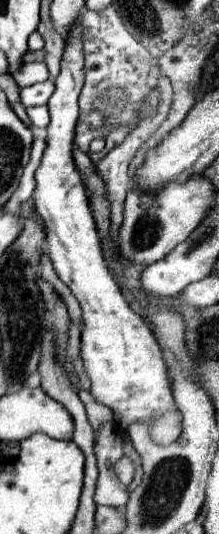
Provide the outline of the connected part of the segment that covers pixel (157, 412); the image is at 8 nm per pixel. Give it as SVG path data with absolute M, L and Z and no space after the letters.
M76 24L68 36L68 44L62 56L60 76L56 78L56 92L48 102L52 120L48 124L46 150L36 170L36 188L32 200L36 204L36 212L44 218L48 228L46 250L54 262L54 268L78 298L82 308L82 364L86 376L90 378L90 394L96 402L120 414L119 426L124 424L124 428L128 428L134 422L148 422L152 440L156 440L158 444L172 444L180 436L182 426L180 412L176 412L176 402L172 396L162 350L144 318L132 312L116 280L106 268L102 242L88 208L84 182L72 160L78 120L78 96L82 84L84 52L80 42L80 24Z

